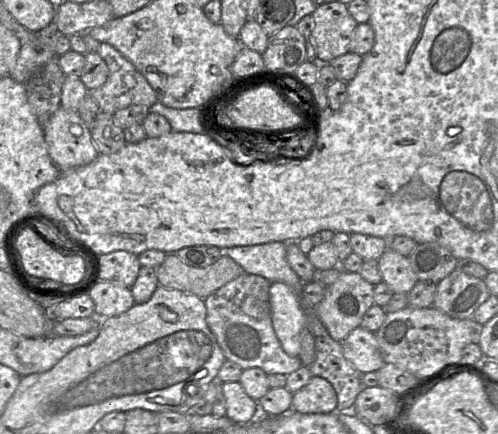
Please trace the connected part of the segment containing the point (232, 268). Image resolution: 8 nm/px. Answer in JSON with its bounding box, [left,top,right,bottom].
[155,251,244,300]

